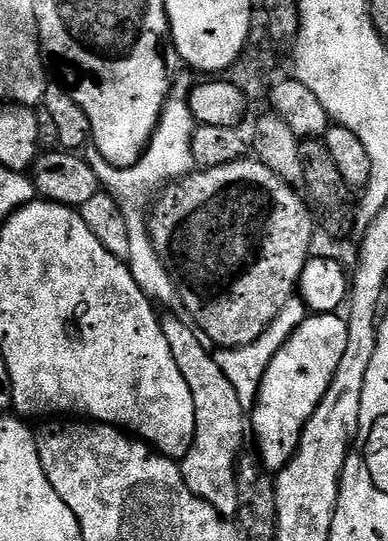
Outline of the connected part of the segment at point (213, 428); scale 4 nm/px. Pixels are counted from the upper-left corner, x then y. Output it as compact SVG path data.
M165 318L163 320L166 341L170 341L170 353L174 353L174 361L178 361L178 369L182 369L184 385L190 396L190 419L191 422L192 419L196 422L196 428L193 431L191 428L190 431L190 442L187 444L183 460L180 463L180 472L184 474L184 480L190 493L194 493L199 499L209 503L219 515L232 517L235 516L238 509L236 465L245 450L246 410L238 399L236 389L230 383L229 378L218 367L213 352L206 346L205 340L183 318L180 319Z

